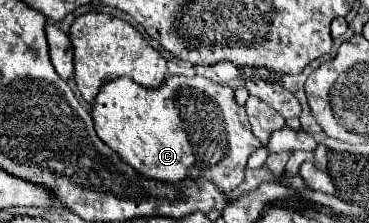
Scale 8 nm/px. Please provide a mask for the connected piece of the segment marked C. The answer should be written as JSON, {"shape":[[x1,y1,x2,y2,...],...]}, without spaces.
{"shape":[[170,76,160,88,142,88,132,78,116,78,108,82,92,108,94,126,102,142,110,144,130,166,142,176,166,182,180,182,182,178,204,178,218,186,224,194,244,182,244,168,250,154,262,148,262,142,254,138,250,122,242,106,234,100,234,90,226,84,216,84,200,76]]}

